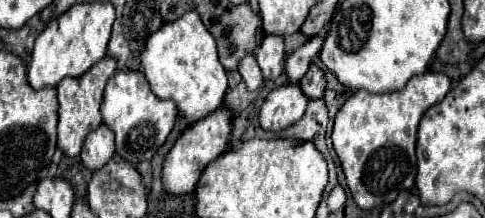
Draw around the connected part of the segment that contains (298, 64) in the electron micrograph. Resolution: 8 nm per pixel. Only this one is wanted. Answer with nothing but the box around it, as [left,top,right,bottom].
[285,31,327,83]

